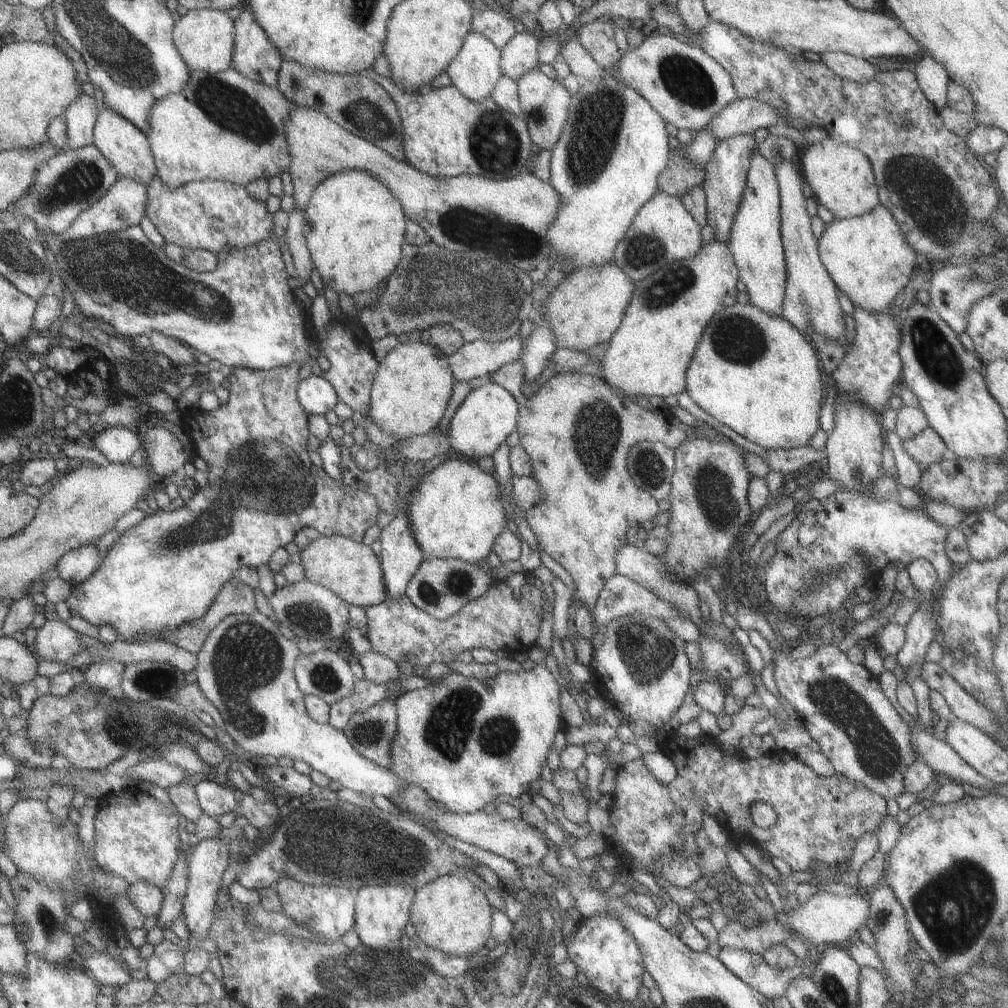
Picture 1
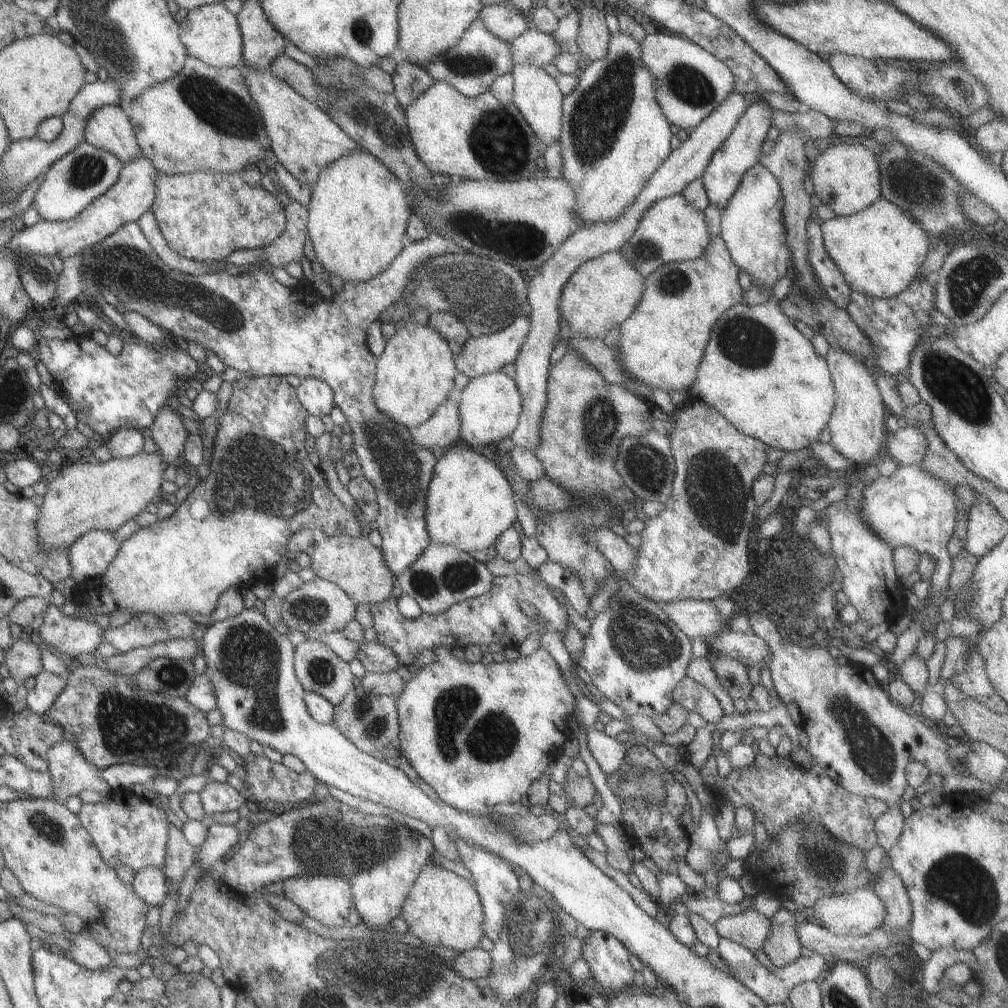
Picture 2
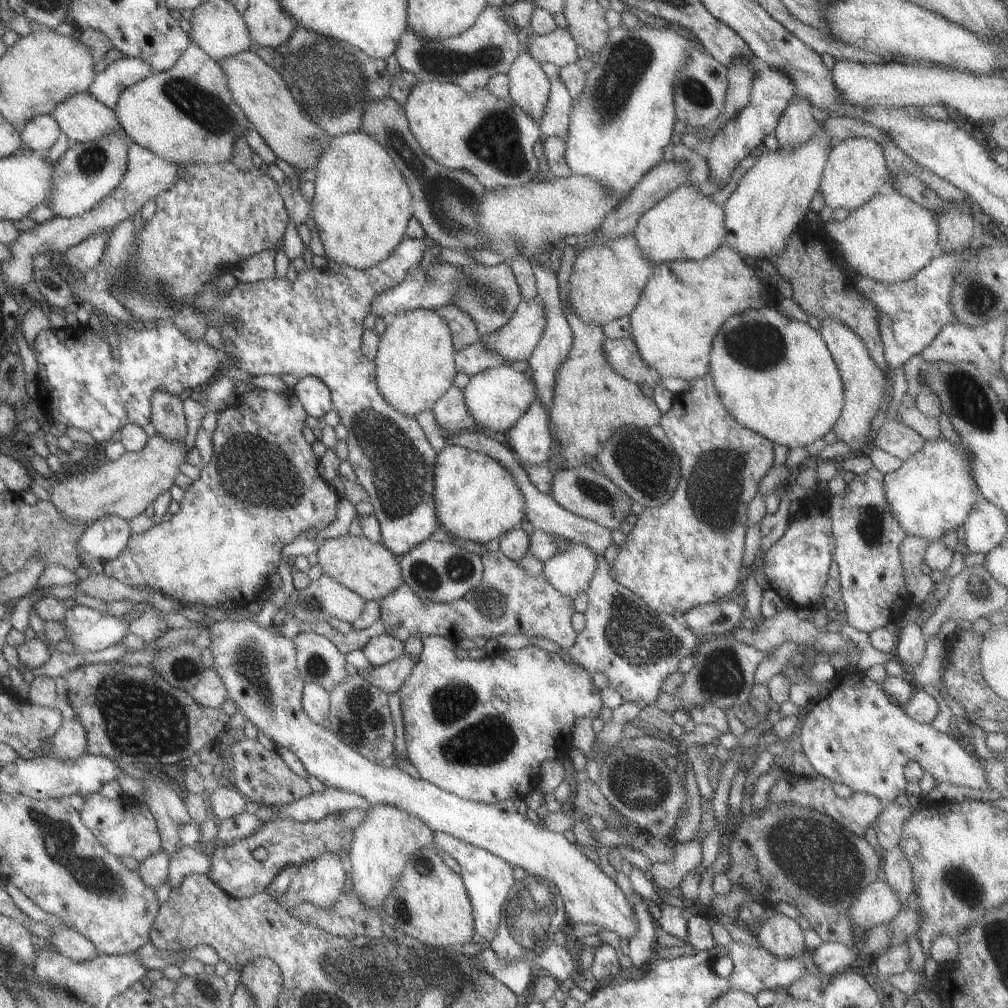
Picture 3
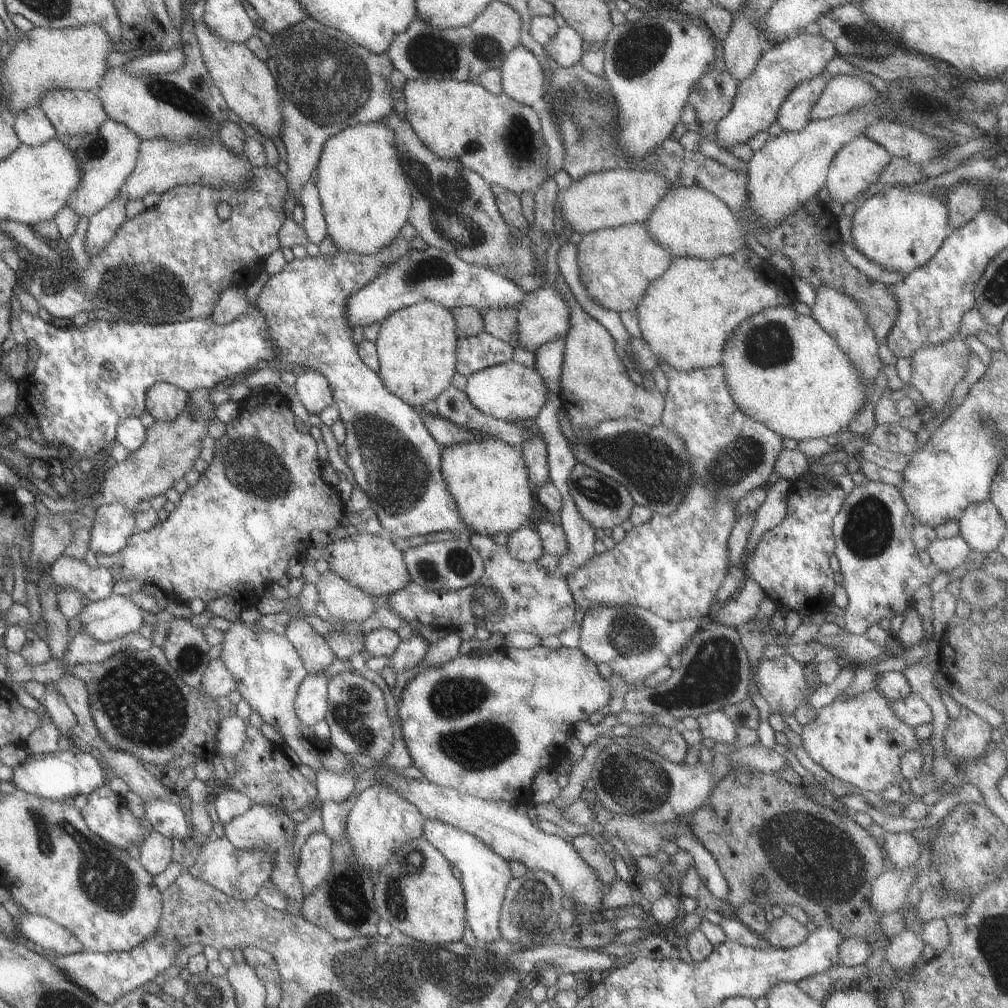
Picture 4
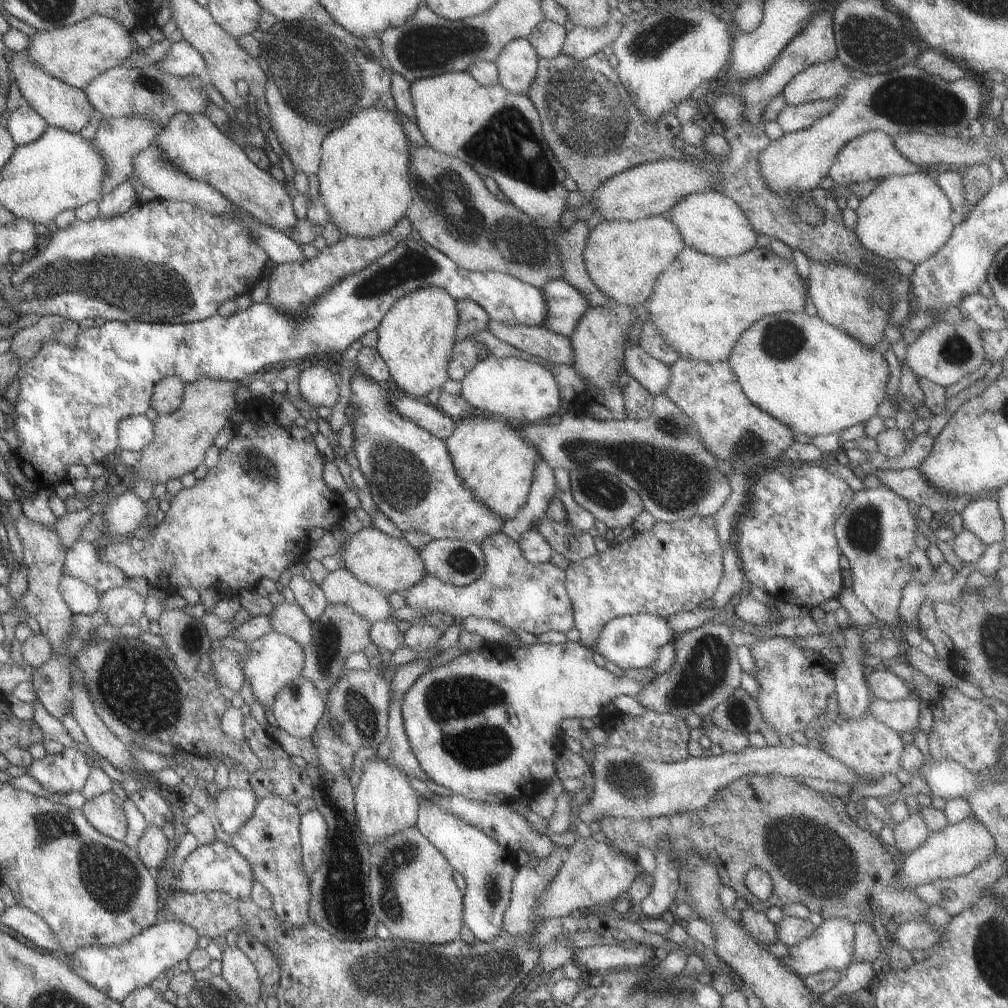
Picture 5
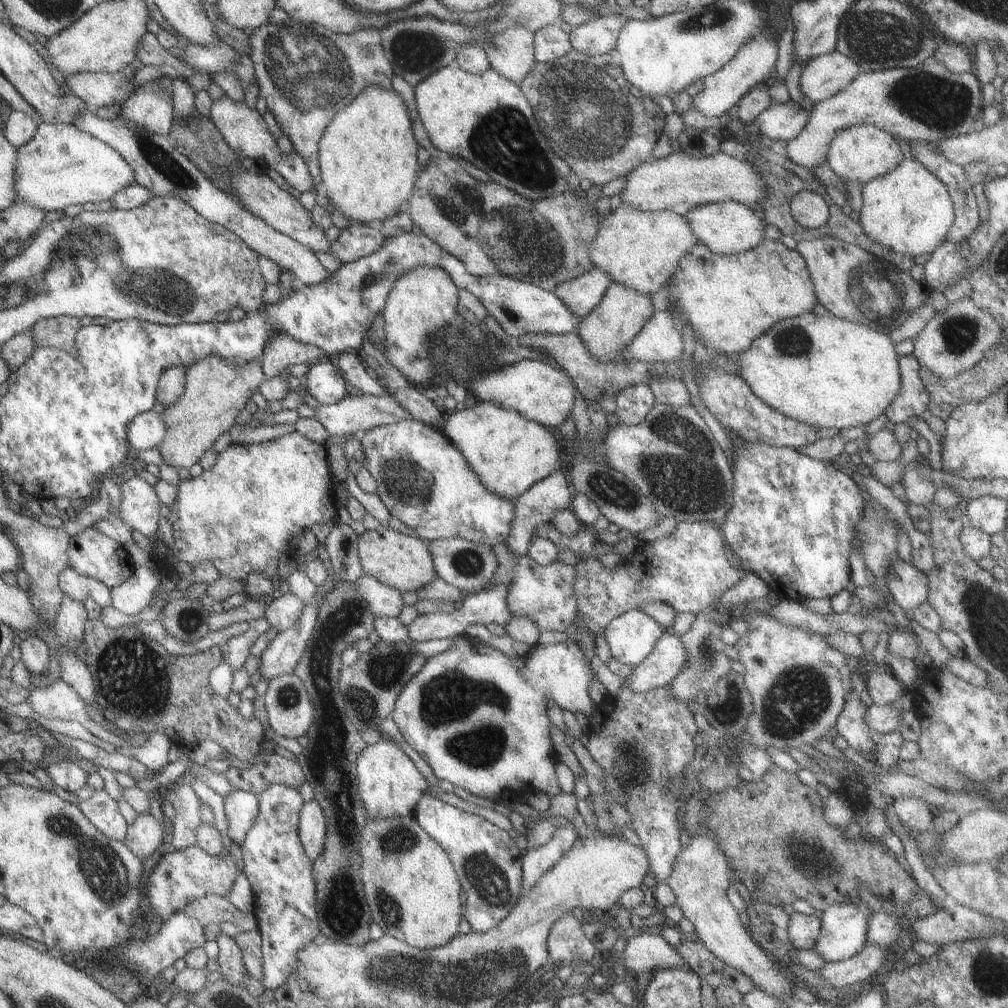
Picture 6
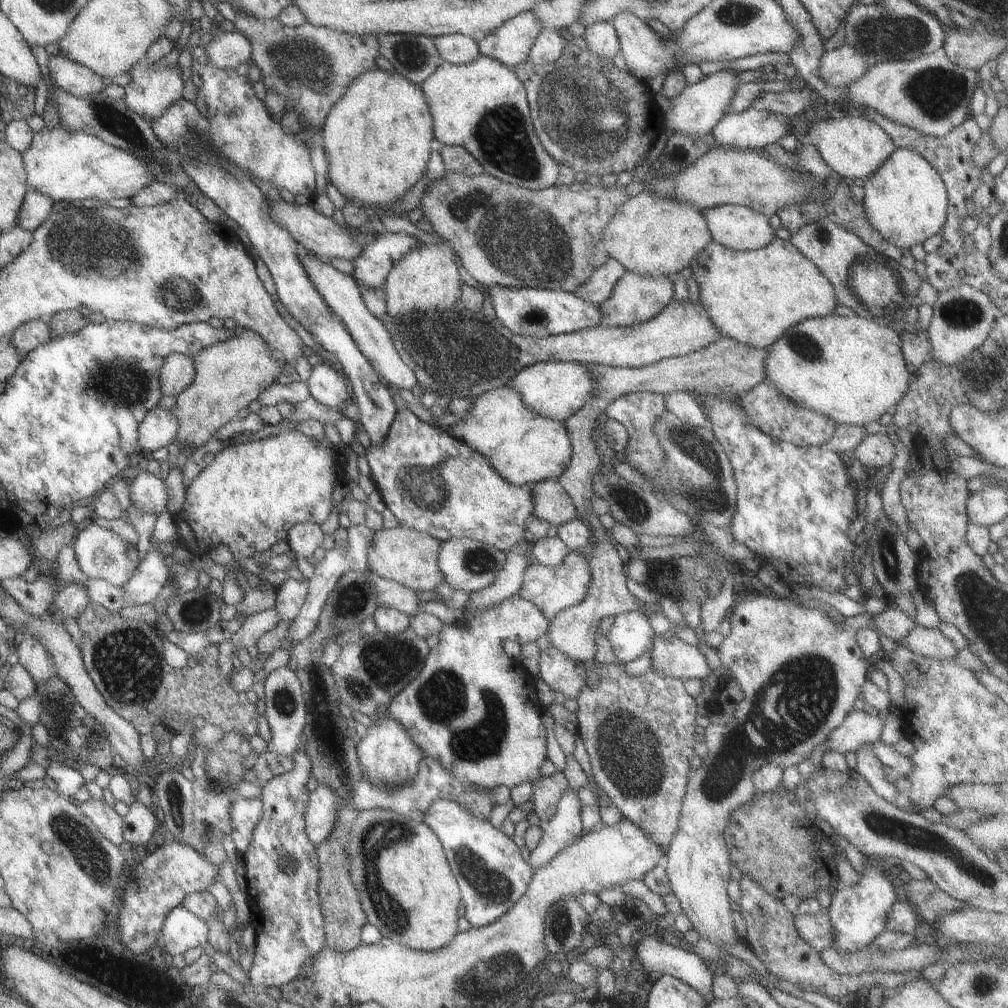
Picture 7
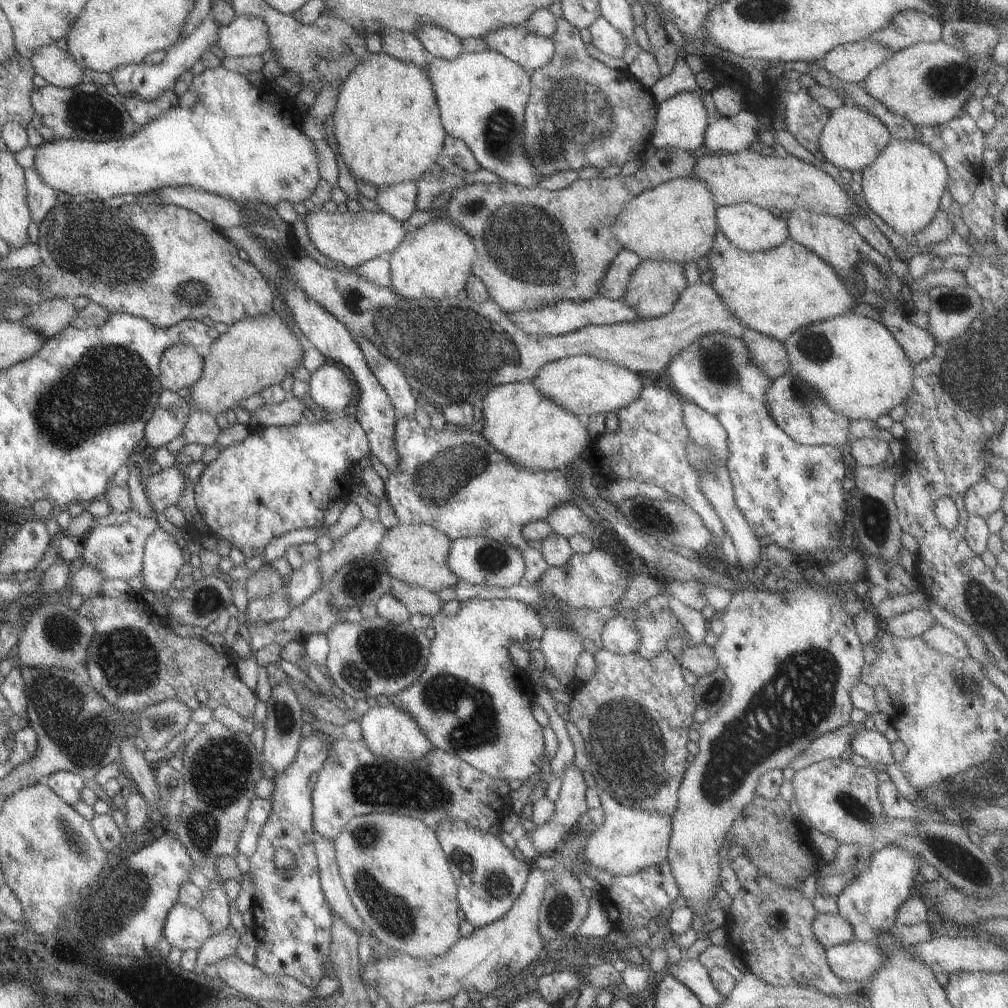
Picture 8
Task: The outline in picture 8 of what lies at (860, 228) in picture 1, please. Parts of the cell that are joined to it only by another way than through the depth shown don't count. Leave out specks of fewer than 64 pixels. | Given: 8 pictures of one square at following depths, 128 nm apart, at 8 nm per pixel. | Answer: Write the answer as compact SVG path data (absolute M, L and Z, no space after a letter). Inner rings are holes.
M890 138L860 174L863 201L886 226L905 239L929 226L946 190L945 165L930 148L914 140Z

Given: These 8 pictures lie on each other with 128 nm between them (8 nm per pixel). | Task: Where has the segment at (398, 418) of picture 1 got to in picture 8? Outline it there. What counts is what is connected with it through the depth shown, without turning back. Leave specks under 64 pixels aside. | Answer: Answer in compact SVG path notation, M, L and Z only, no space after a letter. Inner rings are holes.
M435 218L423 226L402 233L401 242L386 257L391 290L407 300L441 300L463 290L475 258L474 241L451 220Z

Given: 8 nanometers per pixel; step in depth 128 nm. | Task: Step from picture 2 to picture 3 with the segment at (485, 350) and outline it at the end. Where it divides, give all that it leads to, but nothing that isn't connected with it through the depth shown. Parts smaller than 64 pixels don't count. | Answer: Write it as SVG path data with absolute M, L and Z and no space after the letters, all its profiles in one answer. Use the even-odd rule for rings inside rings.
M534 297L529 302L522 299L511 319L500 330L477 341L496 351L505 364L510 364L530 356L545 326L546 314L539 299Z

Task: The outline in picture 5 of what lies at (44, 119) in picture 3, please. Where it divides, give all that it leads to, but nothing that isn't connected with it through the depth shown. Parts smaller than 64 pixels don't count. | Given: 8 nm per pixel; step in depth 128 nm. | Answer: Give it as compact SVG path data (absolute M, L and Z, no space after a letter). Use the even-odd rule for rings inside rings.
M24 101L17 109L5 113L3 119L3 126L16 145L24 145L37 140L47 130L48 125Z

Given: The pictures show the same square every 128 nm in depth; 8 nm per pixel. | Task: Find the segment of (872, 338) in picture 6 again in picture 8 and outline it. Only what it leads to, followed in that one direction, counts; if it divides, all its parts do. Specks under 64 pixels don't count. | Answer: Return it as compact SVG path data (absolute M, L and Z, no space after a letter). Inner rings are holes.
M847 311L813 322L789 334L783 340L783 346L787 350L787 372L785 374L807 382L811 388L815 388L815 392L819 394L819 398L825 402L829 410L845 416L848 421L876 421L879 416L883 416L897 404L902 404L912 390L912 364L907 360L907 356L889 330L883 324L867 316L851 314Z

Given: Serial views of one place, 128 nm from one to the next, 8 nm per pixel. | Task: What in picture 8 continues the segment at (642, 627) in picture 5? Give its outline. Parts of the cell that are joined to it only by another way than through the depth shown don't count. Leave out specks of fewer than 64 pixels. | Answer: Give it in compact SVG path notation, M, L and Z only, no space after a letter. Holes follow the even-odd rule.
M618 615L607 619L599 636L603 649L620 655L635 652L639 642L639 632L633 620Z

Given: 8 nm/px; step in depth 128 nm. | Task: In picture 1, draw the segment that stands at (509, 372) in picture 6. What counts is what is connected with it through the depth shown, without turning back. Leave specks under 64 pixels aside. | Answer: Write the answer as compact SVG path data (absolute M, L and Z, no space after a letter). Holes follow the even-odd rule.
M492 380L471 389L459 403L449 422L447 440L450 453L477 461L483 456L491 456L504 443L509 433L515 431L518 403L501 386Z

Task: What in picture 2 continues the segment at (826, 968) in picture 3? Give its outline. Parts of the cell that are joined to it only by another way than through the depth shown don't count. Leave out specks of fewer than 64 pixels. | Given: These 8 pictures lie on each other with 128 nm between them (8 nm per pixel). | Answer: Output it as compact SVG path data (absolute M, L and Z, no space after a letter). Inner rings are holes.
M719 937L715 950L719 954L721 961L732 972L731 976L740 984L743 984L752 994L755 994L755 997L759 998L765 1005L783 1003L783 1000L788 998L789 990L795 984L802 981L815 981L823 971L823 968L825 968L825 965L830 966L833 961L827 955L812 953L808 958L800 956L795 962L791 962L779 969L775 968L775 972L769 972L757 962L751 951L725 938Z

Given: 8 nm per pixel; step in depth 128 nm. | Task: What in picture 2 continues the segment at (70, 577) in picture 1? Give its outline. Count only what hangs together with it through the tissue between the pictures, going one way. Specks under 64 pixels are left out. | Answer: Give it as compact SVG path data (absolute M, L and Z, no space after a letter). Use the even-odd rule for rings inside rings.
M94 529L71 544L68 550L69 575L76 584L100 576L113 560L120 543L113 531Z

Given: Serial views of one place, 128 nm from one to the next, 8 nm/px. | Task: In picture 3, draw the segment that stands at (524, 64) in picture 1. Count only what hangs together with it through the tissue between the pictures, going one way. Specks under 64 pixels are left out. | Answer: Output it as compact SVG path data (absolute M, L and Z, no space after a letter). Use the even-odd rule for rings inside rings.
M560 27L542 36L529 32L527 49L523 52L528 53L537 63L546 61L558 68L575 63L577 59L573 38L566 28Z

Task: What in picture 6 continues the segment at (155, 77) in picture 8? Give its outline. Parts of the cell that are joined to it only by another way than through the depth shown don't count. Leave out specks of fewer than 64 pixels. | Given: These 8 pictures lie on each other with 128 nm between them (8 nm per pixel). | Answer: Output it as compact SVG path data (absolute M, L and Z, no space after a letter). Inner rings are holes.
M158 80L147 81L120 106L119 116L151 134L166 135L171 128L172 96Z

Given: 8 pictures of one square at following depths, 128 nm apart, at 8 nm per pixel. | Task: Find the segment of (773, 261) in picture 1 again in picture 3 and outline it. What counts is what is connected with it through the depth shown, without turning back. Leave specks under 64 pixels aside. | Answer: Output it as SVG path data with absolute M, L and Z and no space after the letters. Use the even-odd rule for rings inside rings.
M815 129L815 134L795 148L775 148L755 157L753 166L741 174L737 186L724 201L723 230L725 247L735 250L741 258L767 260L779 254L789 235L804 220L809 202L817 192L817 184L825 166L827 152L836 140L825 130Z

